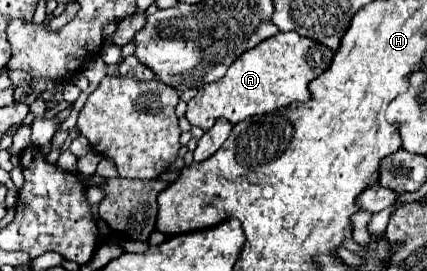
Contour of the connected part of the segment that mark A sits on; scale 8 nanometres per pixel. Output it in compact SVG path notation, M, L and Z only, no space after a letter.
M278 32L276 36L260 42L260 46L244 52L228 68L222 80L202 86L188 102L186 120L206 132L218 118L226 118L230 124L238 124L250 116L266 114L292 102L306 102L310 80L318 78L330 66L332 56L334 52L330 48L296 32Z

